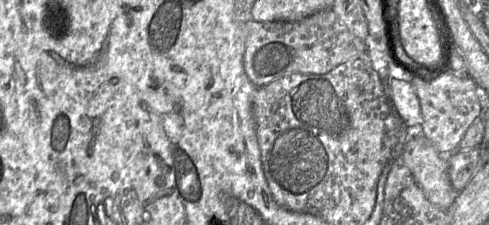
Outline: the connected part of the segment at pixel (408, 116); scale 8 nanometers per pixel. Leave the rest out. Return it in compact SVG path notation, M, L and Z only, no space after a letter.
M393 77L390 80L391 104L409 131L421 130L420 102L411 82Z

